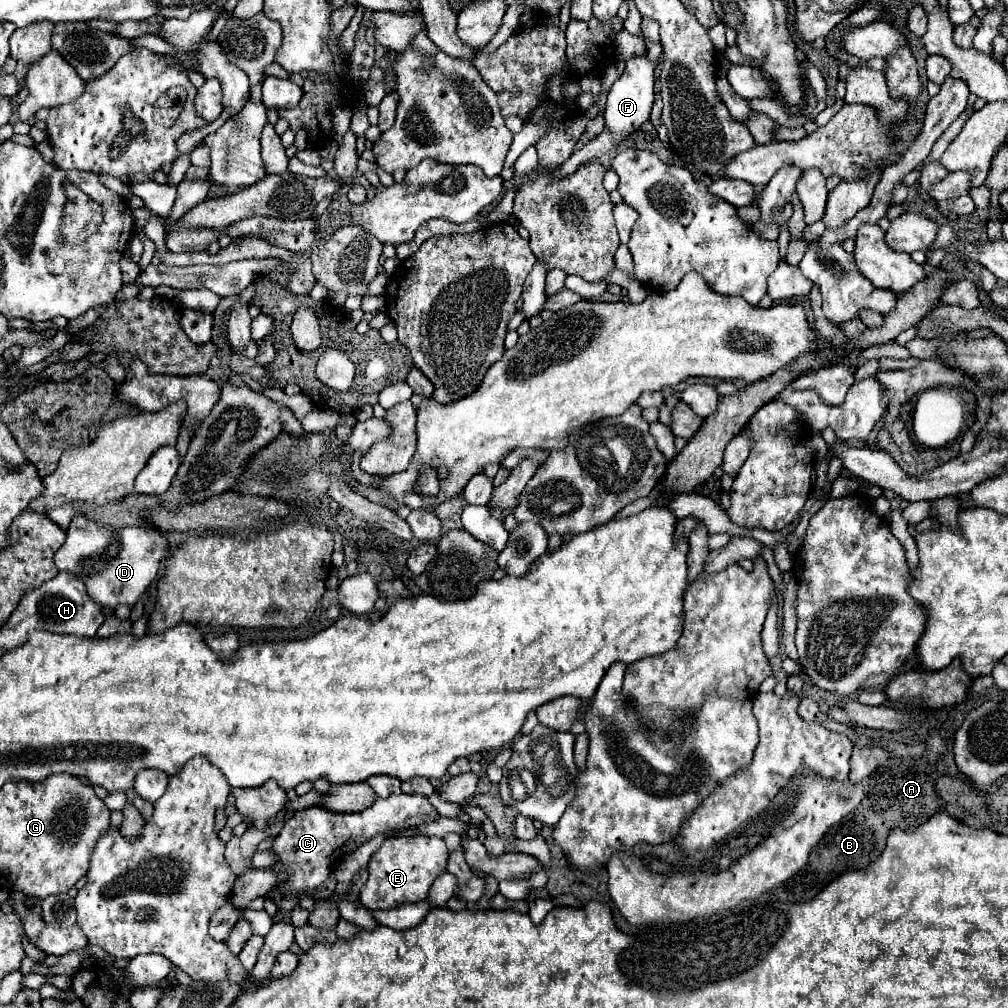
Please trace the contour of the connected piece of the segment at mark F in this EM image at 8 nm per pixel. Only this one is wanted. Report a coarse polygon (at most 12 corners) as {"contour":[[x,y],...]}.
{"contour":[[631,56],[611,86],[605,126],[629,136],[649,120],[653,68]]}

